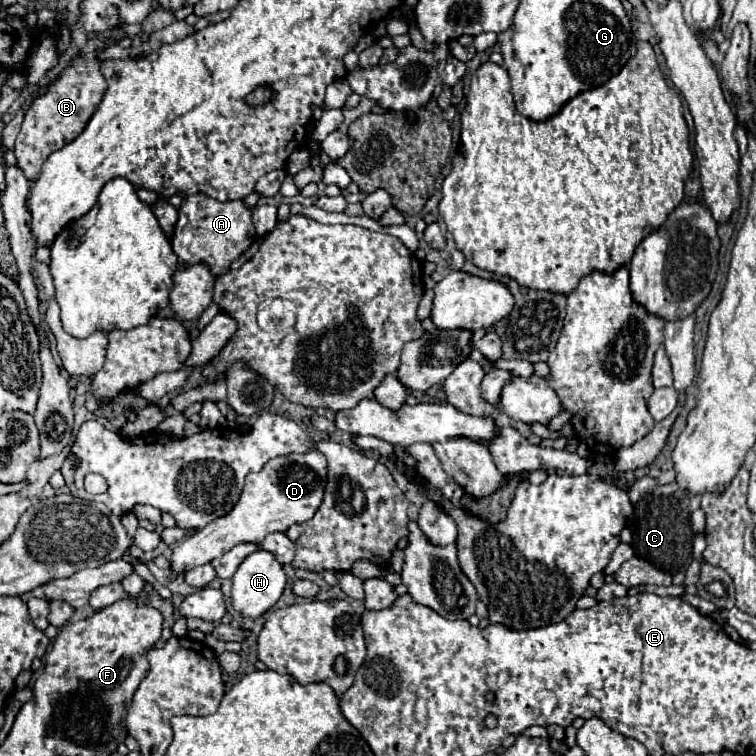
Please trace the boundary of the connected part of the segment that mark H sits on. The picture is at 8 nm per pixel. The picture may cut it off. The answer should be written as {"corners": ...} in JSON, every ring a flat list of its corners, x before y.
{"corners":[[258,549,242,561,242,565,238,567,238,571,232,577,232,607,238,613,242,613,244,617,256,619,276,605,284,587,286,587,286,573,282,565,276,561,272,553]]}

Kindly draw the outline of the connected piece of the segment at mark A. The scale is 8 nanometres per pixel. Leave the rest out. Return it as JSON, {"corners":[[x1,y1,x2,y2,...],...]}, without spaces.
{"corners":[[204,193,184,197,178,209,178,221,172,233,172,249,178,255,182,267,192,267,204,263,214,277,226,273,256,239,256,229,252,223,252,209,244,201,216,201]]}

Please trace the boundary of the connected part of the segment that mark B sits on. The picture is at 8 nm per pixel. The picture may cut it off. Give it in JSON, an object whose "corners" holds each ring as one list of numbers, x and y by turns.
{"corners":[[102,39,88,41,88,45,82,49,82,55,76,57,64,71,58,73,58,77,52,81,46,95,36,97,28,103,24,111,22,129,16,137,14,155,16,155,18,167,24,171,24,175,30,181,36,181,40,177,40,169,50,153,62,149,64,145,74,141,84,131,96,107,100,105,106,93,106,79,100,73,98,53,104,47,106,43]]}

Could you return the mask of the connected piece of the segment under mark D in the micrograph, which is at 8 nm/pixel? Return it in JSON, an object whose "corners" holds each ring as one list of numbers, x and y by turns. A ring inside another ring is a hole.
{"corners":[[312,449,308,453,290,453,284,457,270,459,258,473,246,475,246,485,234,509,226,513,226,517,218,517,204,529,196,531,194,535,186,537,184,541,172,547,170,581,186,571,210,563,216,557,222,557,238,543,262,543,268,533,286,531,294,523,306,523,322,503,324,487,326,487,326,457]]}

